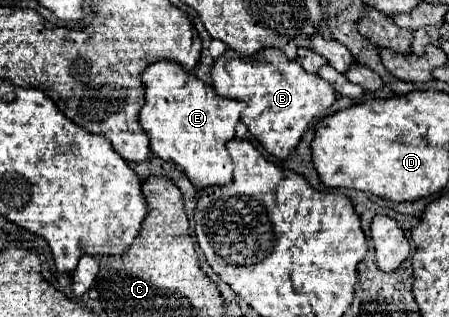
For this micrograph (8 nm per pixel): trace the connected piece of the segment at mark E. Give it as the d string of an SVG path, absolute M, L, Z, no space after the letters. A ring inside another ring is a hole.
M156 61L142 71L140 81L144 85L144 107L140 109L140 125L150 137L150 149L162 157L164 161L172 161L178 171L182 171L196 189L204 189L208 185L226 185L232 179L232 159L226 151L226 141L234 137L236 123L240 121L240 113L246 109L244 101L228 99L216 95L216 91L200 81L194 73L186 71L182 65L172 61Z

